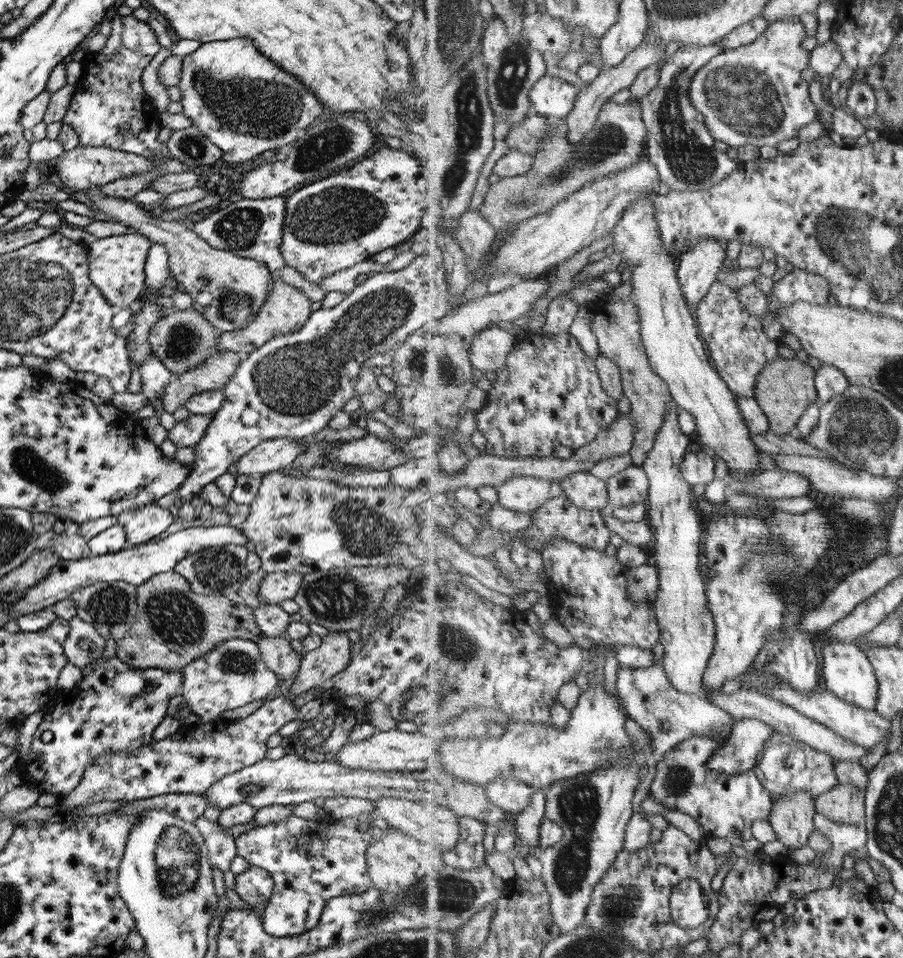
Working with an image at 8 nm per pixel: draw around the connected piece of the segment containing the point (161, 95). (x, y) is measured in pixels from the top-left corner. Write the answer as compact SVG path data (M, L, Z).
M161 46L157 54L149 60L147 66L141 71L141 87L158 113L165 111L165 107L170 101L165 89L166 86L158 81L156 75L157 67L167 56L170 56L170 48Z

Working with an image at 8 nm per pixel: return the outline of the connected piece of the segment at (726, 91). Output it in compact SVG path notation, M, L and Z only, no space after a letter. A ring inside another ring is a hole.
M783 17L772 22L755 42L727 49L699 69L690 86L690 97L695 108L706 116L707 126L715 140L735 147L745 144L776 147L783 140L799 136L803 126L819 118L820 112L811 100L809 82L801 76L801 72L810 67L811 52L803 48L807 36L808 30L801 18Z

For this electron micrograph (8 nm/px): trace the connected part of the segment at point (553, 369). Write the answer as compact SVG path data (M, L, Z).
M527 332L524 335L519 344L515 344L515 350L509 354L507 358L507 364L502 372L497 373L496 380L492 381L492 389L487 392L487 400L485 405L475 413L475 419L477 429L486 437L485 452L491 455L499 455L507 458L513 457L551 457L551 454L555 452L557 446L567 446L570 449L577 450L582 446L588 445L595 437L606 431L606 428L611 426L618 419L617 414L617 399L611 398L603 386L601 386L601 378L599 378L599 372L597 372L597 364L595 360L591 360L587 356L587 352L583 352L579 340L570 333L561 333L559 335L545 336L542 333Z

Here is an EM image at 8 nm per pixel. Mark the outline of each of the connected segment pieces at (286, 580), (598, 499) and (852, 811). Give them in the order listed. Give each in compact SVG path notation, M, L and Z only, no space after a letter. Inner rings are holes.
M274 572L267 573L258 584L258 598L262 604L279 604L282 600L289 600L299 590L302 574L297 572Z
M589 470L574 472L556 480L564 495L579 507L595 510L605 508L609 503L606 481L593 476Z
M839 784L816 797L816 812L840 824L867 824L867 788Z

